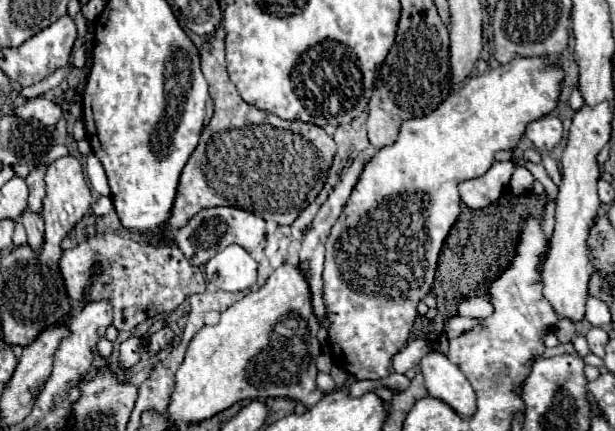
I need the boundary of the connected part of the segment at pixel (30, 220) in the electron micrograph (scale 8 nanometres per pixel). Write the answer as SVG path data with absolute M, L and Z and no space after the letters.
M24 209L24 213L20 215L20 221L28 233L28 245L36 251L40 251L42 243L44 243L44 221L38 213L32 213L28 209Z

